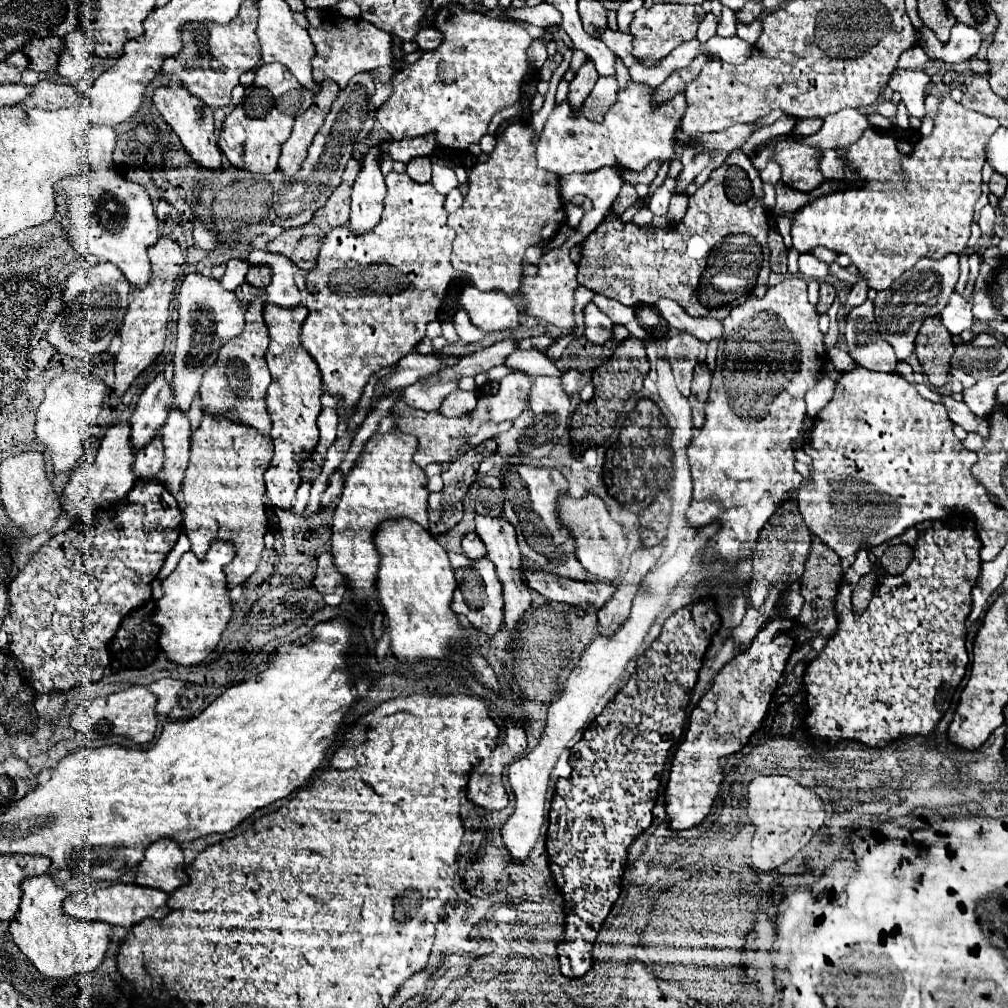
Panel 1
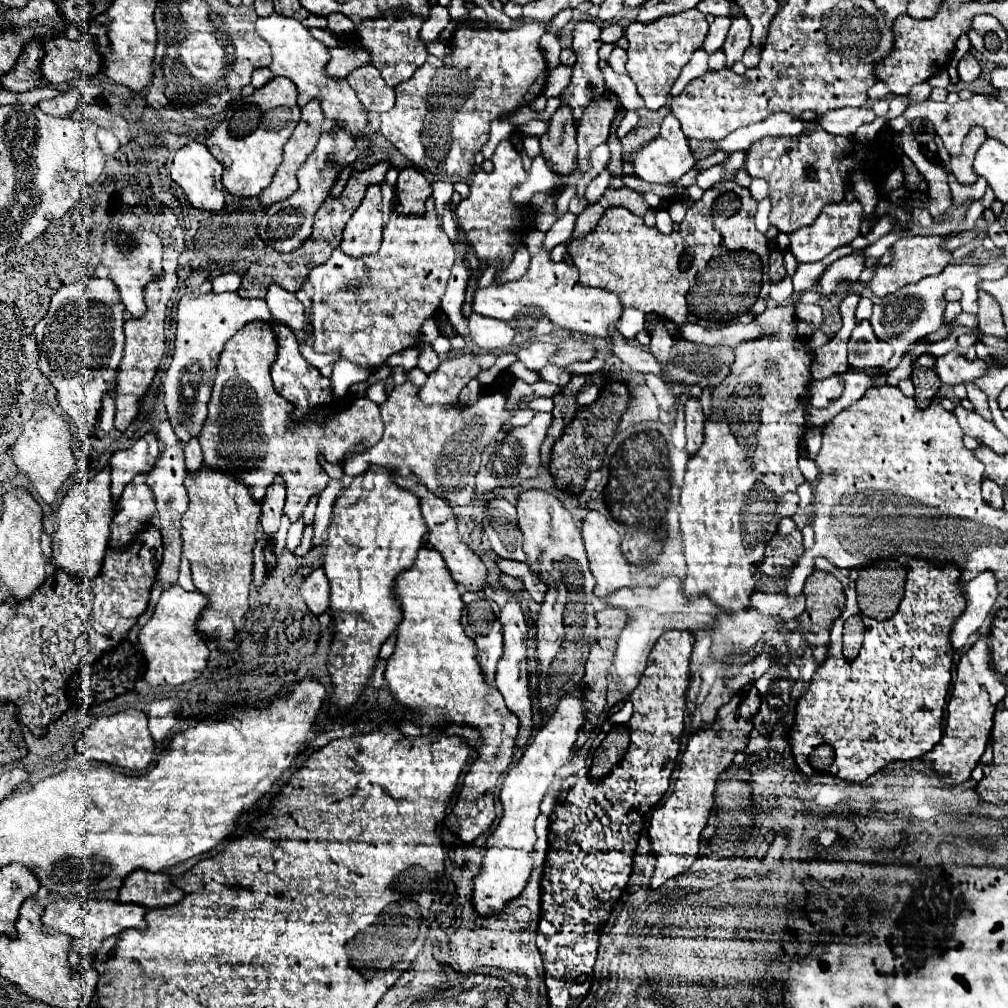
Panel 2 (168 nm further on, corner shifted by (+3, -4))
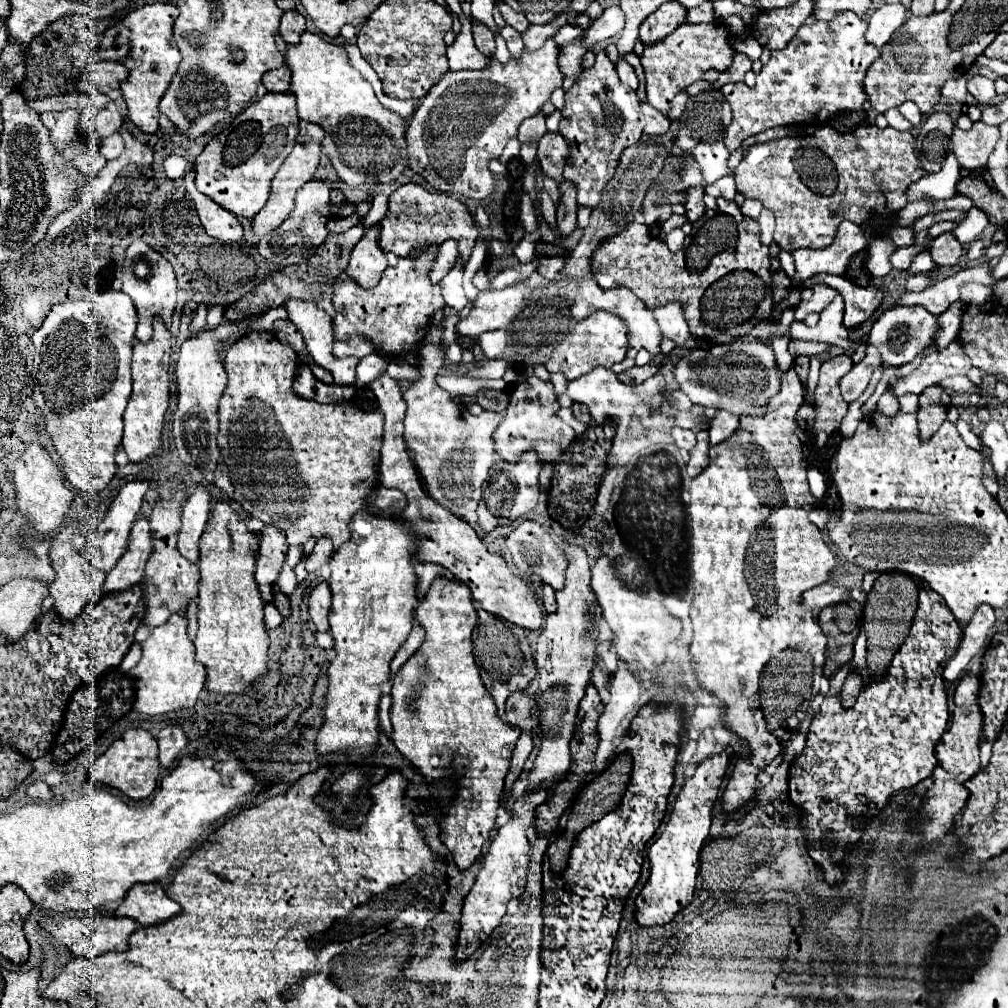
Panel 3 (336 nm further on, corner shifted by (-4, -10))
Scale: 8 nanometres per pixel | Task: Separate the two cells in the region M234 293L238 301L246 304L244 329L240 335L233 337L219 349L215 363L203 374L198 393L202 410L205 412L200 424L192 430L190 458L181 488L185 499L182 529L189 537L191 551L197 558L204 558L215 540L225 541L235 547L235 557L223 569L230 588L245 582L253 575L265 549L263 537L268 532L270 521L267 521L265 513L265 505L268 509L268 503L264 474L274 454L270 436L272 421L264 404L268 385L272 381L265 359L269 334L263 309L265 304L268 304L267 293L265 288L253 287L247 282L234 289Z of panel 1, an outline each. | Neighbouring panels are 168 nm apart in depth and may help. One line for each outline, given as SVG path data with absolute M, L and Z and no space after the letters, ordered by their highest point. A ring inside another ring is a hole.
M247 282L234 289L234 293L238 301L246 304L244 329L219 349L215 363L203 374L198 391L201 407L208 413L227 416L233 422L249 424L254 429L259 429L263 435L270 436L272 421L264 404L268 385L272 381L265 359L269 334L263 309L268 304L267 293L265 288L253 287Z
M208 412L203 413L203 418L200 421L200 424L192 430L191 442L190 442L190 458L188 462L187 469L184 474L182 481L182 494L183 499L185 499L185 507L183 507L183 522L182 529L189 537L189 542L191 542L191 551L197 555L197 558L204 558L205 554L209 550L211 543L215 540L225 541L229 544L233 544L236 550L235 557L233 560L224 567L223 572L226 575L226 580L230 588L236 587L243 582L245 582L249 576L253 575L253 572L256 571L259 561L261 561L261 556L265 549L264 535L268 532L268 526L270 521L267 521L267 513L265 513L265 505L268 509L268 503L266 498L266 484L264 481L264 474L266 469L271 463L272 454L274 454L274 447L272 444L271 436L266 436L259 431L259 429L254 429L251 425L243 422L233 422L227 416L222 414L212 414Z

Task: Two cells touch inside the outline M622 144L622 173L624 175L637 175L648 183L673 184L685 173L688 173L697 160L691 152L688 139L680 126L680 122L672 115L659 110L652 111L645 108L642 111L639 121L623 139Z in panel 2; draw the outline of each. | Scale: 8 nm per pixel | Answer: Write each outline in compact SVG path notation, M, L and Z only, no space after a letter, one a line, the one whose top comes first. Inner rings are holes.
M645 108L636 127L626 134L623 139L620 139L622 144L622 173L624 175L635 175L632 163L633 154L645 147L649 141L654 140L656 136L659 136L659 127L663 118L665 118L664 112Z
M666 111L665 118L659 127L659 136L649 141L645 147L639 149L633 154L632 163L634 165L635 175L648 183L666 183L673 184L685 173L688 173L696 165L694 153L691 152L688 139L680 126L680 122L672 115L672 112Z

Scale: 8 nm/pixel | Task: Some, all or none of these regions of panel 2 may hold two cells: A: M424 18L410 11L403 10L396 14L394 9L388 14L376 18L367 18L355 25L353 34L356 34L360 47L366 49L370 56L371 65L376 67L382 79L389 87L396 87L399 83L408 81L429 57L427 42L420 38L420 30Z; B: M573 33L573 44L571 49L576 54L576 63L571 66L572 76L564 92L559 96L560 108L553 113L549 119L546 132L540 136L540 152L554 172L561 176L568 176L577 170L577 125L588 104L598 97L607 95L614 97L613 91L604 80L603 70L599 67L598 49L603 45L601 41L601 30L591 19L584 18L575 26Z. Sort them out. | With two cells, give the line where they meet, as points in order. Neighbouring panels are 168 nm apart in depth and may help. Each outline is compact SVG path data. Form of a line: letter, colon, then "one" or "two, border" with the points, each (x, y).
A: one
B: two, border (560, 107), (564, 106), (571, 112), (572, 120), (576, 125)

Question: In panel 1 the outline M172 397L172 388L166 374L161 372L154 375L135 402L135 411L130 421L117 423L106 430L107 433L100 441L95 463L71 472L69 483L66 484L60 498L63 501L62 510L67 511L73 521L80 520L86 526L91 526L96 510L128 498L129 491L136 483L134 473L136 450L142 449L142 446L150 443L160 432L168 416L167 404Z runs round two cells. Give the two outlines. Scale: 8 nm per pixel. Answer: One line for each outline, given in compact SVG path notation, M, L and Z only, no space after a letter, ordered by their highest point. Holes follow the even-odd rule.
M163 372L154 375L152 381L145 386L134 404L135 411L130 418L131 444L135 450L142 449L160 432L168 416L167 404L172 397L169 378Z
M131 422L112 425L106 432L100 441L95 463L89 467L74 469L70 474L69 483L60 495L63 501L62 510L67 511L73 521L83 521L86 526L93 525L96 510L126 500L136 483L134 473L136 450L131 444Z

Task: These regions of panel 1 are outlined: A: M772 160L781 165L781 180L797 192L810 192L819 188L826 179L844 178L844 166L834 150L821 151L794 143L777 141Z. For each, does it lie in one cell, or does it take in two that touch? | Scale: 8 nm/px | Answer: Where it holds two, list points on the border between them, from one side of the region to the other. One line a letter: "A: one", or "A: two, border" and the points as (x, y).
A: two, border (822, 152), (817, 157), (817, 163), (820, 172), (827, 178)

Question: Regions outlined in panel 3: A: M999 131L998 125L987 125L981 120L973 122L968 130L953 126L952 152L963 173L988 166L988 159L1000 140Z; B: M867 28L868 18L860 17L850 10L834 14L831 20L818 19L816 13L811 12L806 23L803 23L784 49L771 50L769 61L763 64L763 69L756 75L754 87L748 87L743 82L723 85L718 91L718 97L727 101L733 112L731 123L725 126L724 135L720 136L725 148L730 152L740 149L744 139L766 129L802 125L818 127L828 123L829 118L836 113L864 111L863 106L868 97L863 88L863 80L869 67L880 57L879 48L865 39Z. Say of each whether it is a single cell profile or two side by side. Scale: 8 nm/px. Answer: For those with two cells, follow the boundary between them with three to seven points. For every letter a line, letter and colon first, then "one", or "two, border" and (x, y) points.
A: one
B: one

